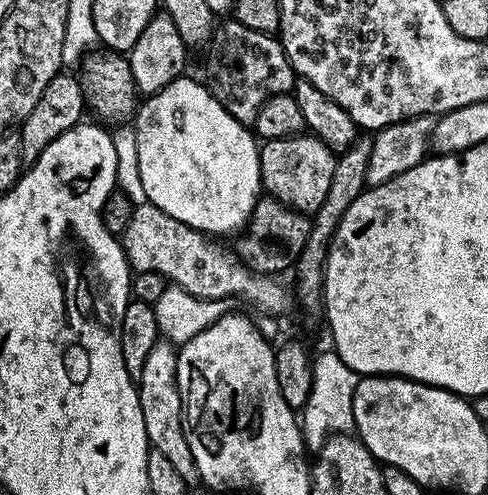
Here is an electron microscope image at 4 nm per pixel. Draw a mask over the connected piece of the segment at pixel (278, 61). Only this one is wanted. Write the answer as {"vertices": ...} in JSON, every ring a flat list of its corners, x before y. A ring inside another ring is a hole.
{"vertices":[[226,19,215,27,208,41,210,57,206,60,204,80,216,102,220,102,232,118,250,126,268,98,293,93,296,73,277,35,248,30,239,20]]}

